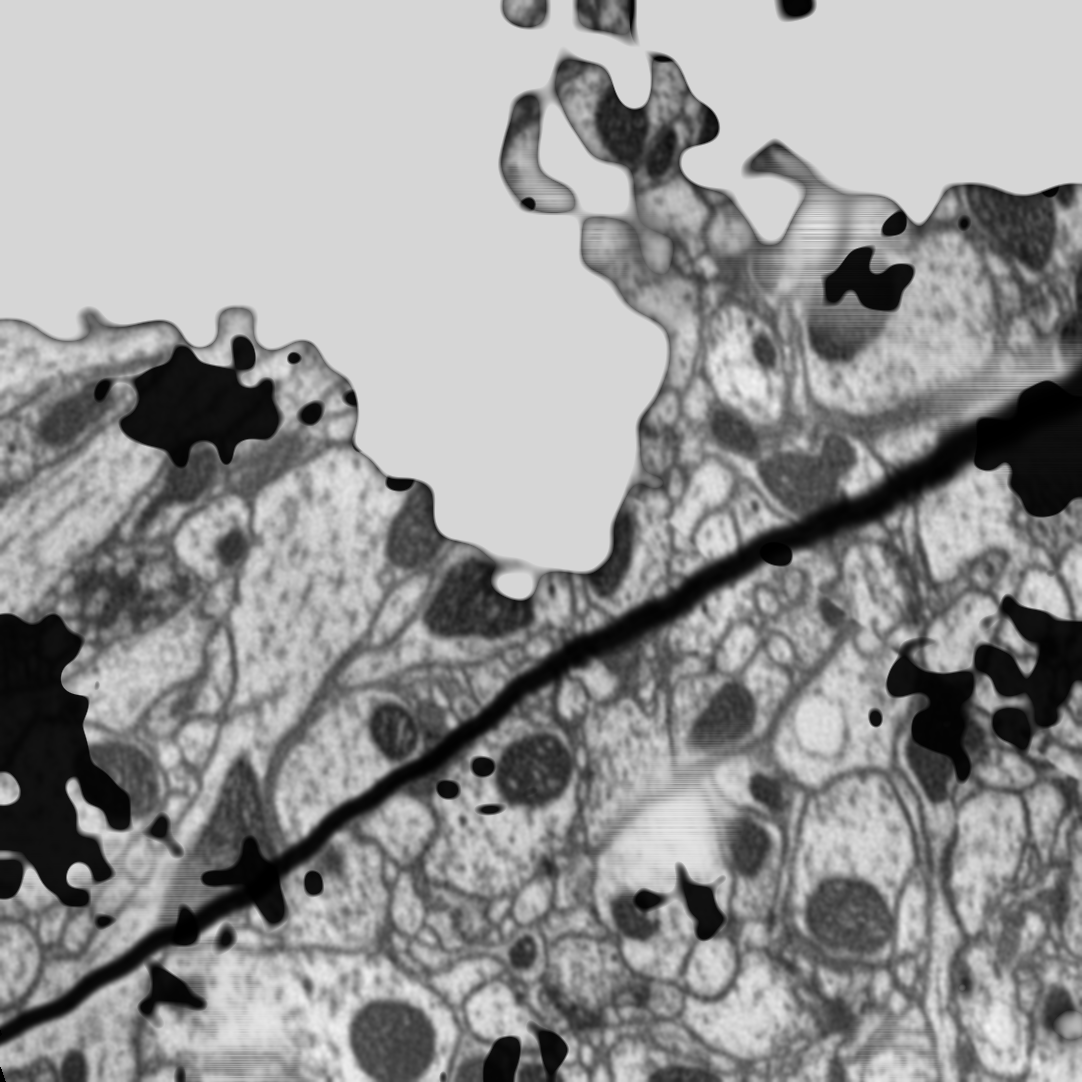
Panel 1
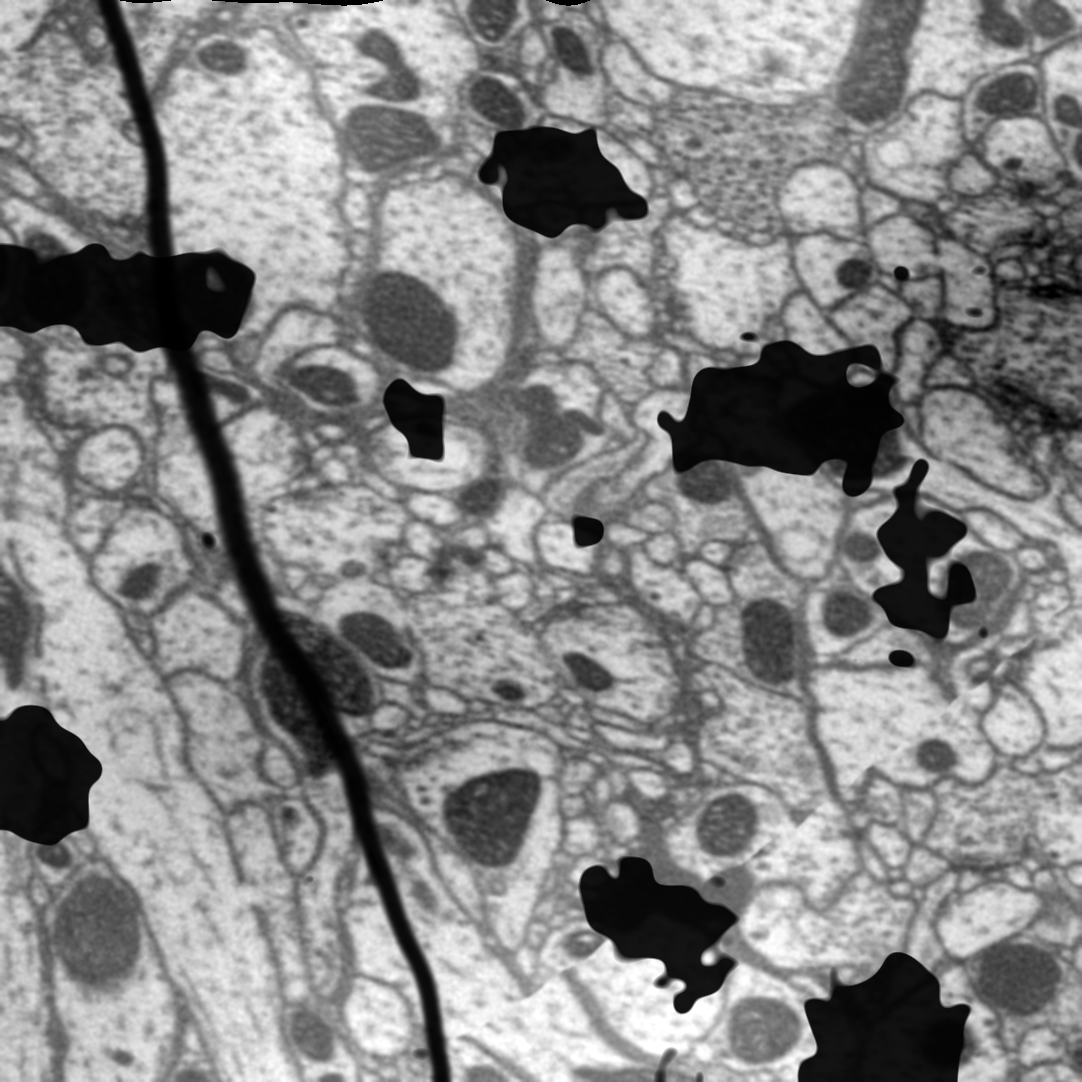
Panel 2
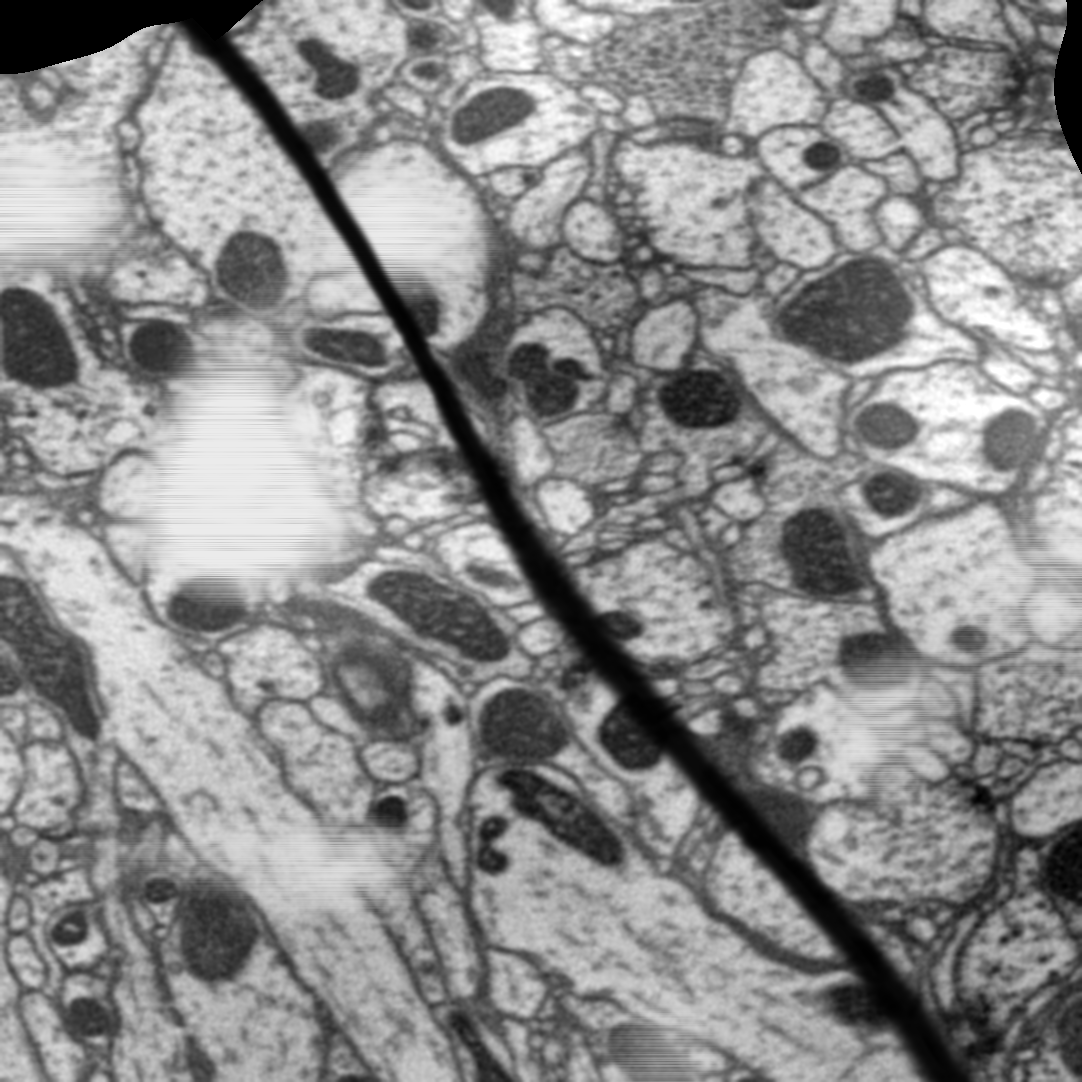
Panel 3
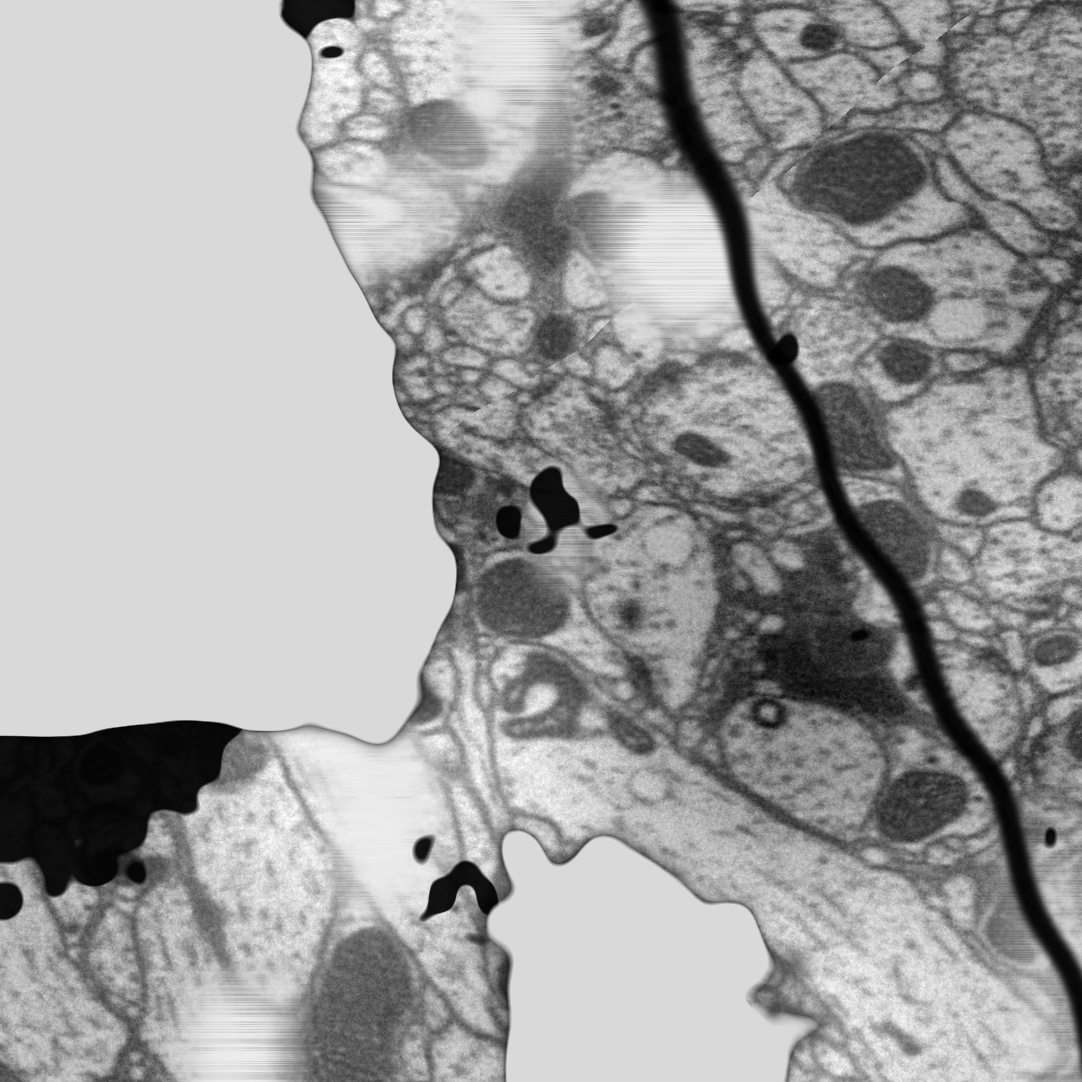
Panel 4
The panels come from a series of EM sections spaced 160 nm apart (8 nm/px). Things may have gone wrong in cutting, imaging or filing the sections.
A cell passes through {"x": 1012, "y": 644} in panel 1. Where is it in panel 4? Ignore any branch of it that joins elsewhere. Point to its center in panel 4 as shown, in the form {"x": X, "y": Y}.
{"x": 793, "y": 34}

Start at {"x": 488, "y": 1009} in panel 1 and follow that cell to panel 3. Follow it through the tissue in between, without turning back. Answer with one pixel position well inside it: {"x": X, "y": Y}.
{"x": 1059, "y": 795}

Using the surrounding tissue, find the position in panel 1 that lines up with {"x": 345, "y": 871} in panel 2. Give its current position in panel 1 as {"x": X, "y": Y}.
{"x": 343, "y": 455}

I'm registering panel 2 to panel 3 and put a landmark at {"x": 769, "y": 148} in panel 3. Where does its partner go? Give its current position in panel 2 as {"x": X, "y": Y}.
{"x": 810, "y": 240}

